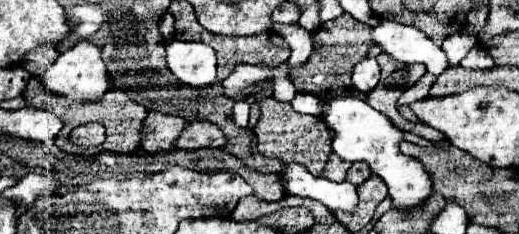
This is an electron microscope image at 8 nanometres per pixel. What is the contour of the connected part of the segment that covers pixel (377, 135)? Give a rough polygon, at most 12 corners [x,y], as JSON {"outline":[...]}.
{"outline":[[335,97],[323,121],[333,151],[365,161],[393,209],[421,207],[431,173],[399,151],[425,139],[393,127],[369,103]]}

